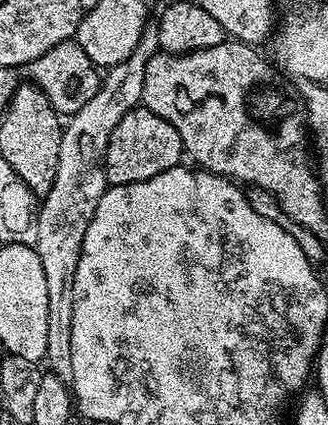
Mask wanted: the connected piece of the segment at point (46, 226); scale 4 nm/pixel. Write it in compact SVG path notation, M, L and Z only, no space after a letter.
M148 21L141 31L132 55L124 62L107 68L95 97L83 109L69 118L63 128L60 145L60 164L52 189L43 196L35 220L34 248L40 257L47 278L48 334L45 366L49 374L62 383L73 384L72 366L72 286L75 284L76 265L82 251L84 233L92 215L106 192L105 160L112 130L120 119L141 104L144 87L144 72L152 57L161 52L157 22Z

